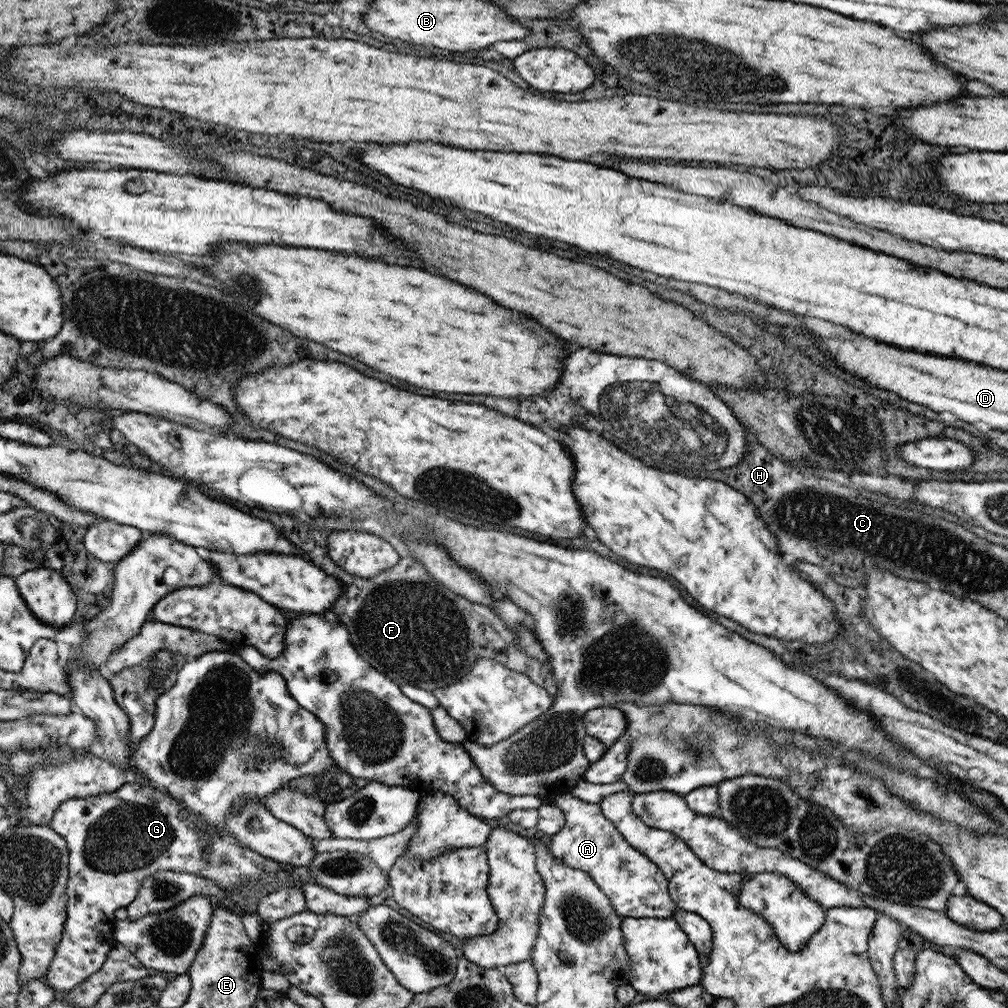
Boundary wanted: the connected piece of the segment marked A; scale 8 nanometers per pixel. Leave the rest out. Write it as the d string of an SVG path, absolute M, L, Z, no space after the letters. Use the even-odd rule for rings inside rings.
M570 792L553 798L550 803L561 809L565 818L565 825L559 833L551 836L551 838L541 837L541 840L544 841L542 845L547 846L548 851L556 859L561 859L565 866L569 866L569 868L587 873L593 882L605 892L613 910L620 917L669 918L672 916L675 906L669 898L667 892L668 883L665 876L657 869L656 864L653 864L645 856L625 843L617 828L613 827L608 818L605 818L604 814L600 812L599 805L579 800Z

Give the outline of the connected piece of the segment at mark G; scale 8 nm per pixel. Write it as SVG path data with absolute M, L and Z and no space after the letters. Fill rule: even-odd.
M126 782L115 792L85 798L70 798L57 808L48 826L53 832L60 834L67 844L68 851L65 922L54 959L48 967L47 974L42 977L44 983L54 992L54 996L71 991L100 970L108 953L115 946L114 932L101 932L103 922L111 926L113 912L118 908L125 909L138 895L141 882L158 871L192 873L197 877L215 881L217 887L224 888L234 888L239 886L239 883L249 887L253 887L255 883L255 889L260 892L280 886L297 887L302 890L307 910L315 913L333 913L353 918L369 908L366 903L366 899L369 899L367 896L342 896L317 884L309 882L297 884L287 880L285 872L279 868L279 863L243 848L227 831L217 838L211 836L201 838L197 828L203 827L203 822L199 820L199 816L191 816L189 809L185 808L181 801L175 800L168 795L168 792L156 789L153 785Z

